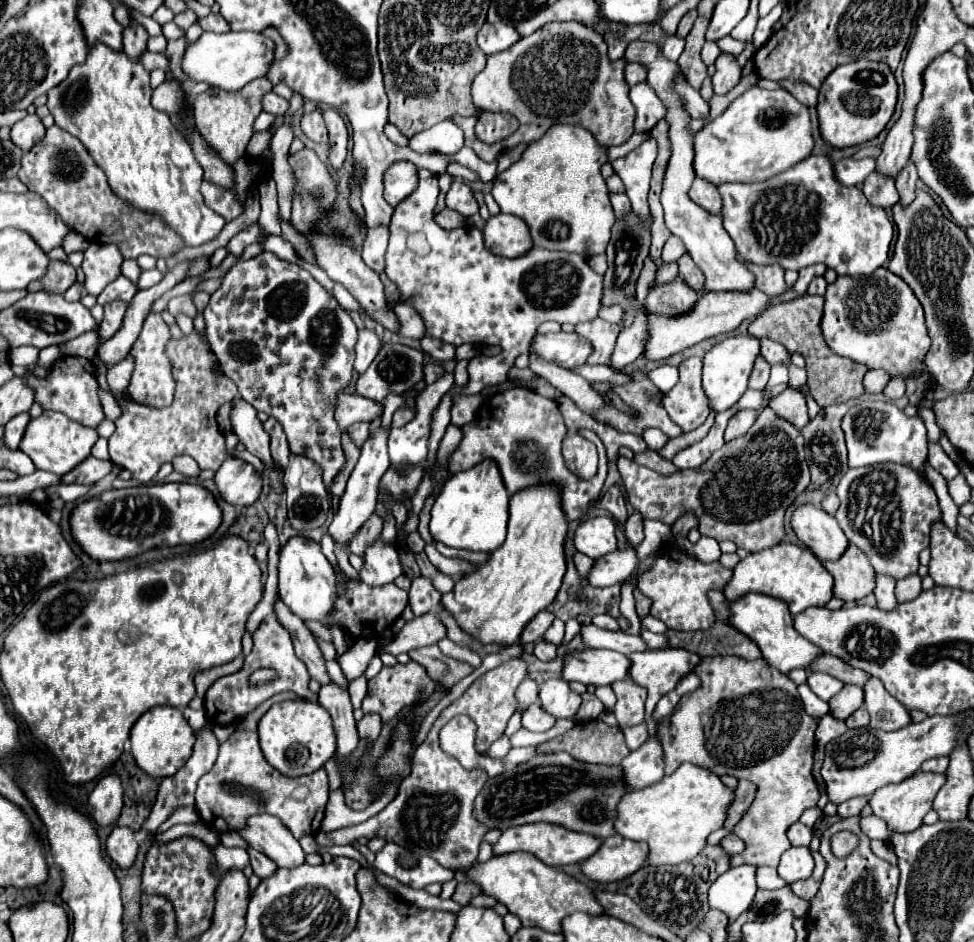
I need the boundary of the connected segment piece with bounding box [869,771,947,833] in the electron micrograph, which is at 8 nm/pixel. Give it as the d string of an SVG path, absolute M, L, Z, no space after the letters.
M917 771L913 773L909 779L897 783L897 785L885 785L881 789L875 791L875 795L869 799L869 805L873 809L873 813L881 819L887 821L891 831L915 831L921 823L925 813L933 807L933 799L937 795L937 791L947 783L947 775L945 773L925 773L925 771Z

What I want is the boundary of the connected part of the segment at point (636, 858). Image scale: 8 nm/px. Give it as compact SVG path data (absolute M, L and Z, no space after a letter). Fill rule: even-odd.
M621 835L607 837L597 853L581 863L581 871L587 879L597 883L621 881L647 863L645 843L623 839Z

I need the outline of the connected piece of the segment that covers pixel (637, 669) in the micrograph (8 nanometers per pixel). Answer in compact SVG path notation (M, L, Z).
M655 649L655 651L643 651L643 653L631 653L629 655L629 661L631 661L631 667L629 667L629 677L633 679L633 683L641 685L647 689L647 699L645 702L645 723L647 723L647 731L649 735L653 735L657 731L657 723L653 719L653 711L655 711L655 705L657 705L659 699L669 693L677 681L681 679L681 675L687 675L693 671L693 667L699 663L699 655L693 655L691 651L685 651L685 649Z

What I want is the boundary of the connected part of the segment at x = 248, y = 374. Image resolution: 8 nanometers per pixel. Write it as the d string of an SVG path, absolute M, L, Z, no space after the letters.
M263 251L249 261L237 261L225 273L221 287L211 295L203 315L209 345L217 355L221 371L239 387L241 399L283 425L291 453L303 455L319 465L323 469L323 483L327 491L331 491L335 477L345 467L341 429L333 417L333 407L335 395L351 381L353 373L357 327L349 313L341 309L335 297L327 293L309 271Z

